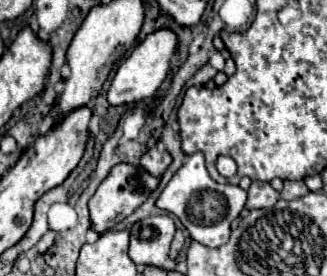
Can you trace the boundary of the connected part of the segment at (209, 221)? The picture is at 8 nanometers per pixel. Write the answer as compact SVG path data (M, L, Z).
M202 152L188 156L188 160L180 166L180 170L172 176L172 180L166 184L166 188L160 192L156 200L158 208L172 212L180 218L180 222L196 242L210 248L216 248L228 242L230 224L240 214L244 204L246 204L246 190L242 190L240 186L214 182L206 170Z

